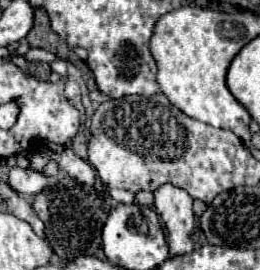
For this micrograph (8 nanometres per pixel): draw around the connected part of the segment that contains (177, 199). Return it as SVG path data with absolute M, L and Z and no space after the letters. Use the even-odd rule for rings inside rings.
M165 184L163 188L155 190L155 212L165 222L169 230L169 252L175 254L189 254L193 250L191 232L195 226L193 216L193 200L181 188Z

